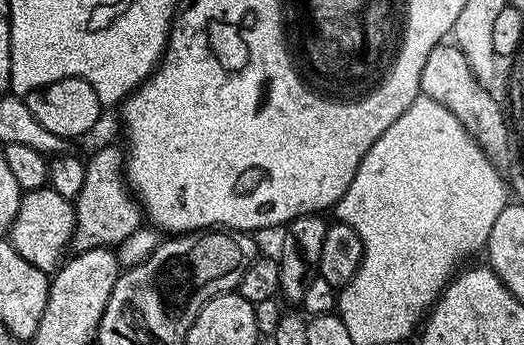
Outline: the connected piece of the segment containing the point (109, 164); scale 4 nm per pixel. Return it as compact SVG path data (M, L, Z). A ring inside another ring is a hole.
M106 146L91 158L87 157L85 164L84 188L73 201L76 216L73 249L81 252L92 248L116 248L144 224L144 211L126 181L123 151Z

